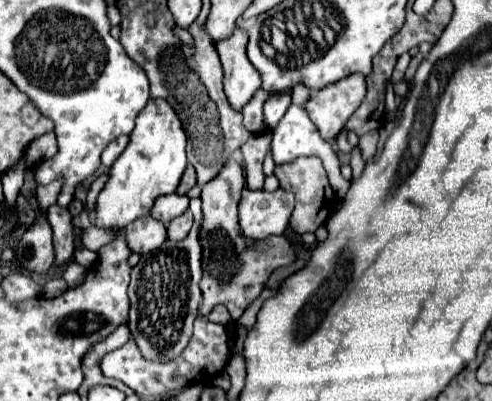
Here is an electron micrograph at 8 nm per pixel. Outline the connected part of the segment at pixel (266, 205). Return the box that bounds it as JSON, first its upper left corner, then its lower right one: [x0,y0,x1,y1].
[238,189,294,241]

